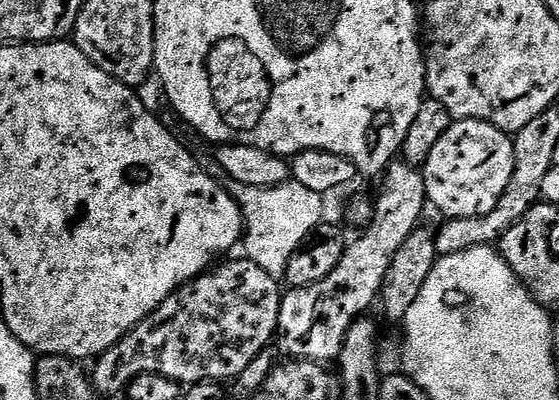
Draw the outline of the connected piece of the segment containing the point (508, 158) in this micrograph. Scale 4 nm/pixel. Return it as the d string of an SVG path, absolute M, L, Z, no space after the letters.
M479 118L460 119L452 122L448 129L433 145L427 160L421 167L426 191L426 202L437 210L444 211L447 219L481 217L493 213L499 199L509 185L514 173L515 153L513 139L501 128L495 127L494 122L486 123Z

